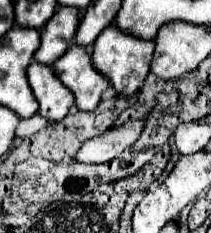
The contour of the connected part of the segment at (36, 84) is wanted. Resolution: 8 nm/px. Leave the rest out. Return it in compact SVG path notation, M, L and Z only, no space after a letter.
M33 61L27 69L27 79L33 95L39 101L39 113L49 121L61 121L73 107L73 93L57 81L51 67Z

